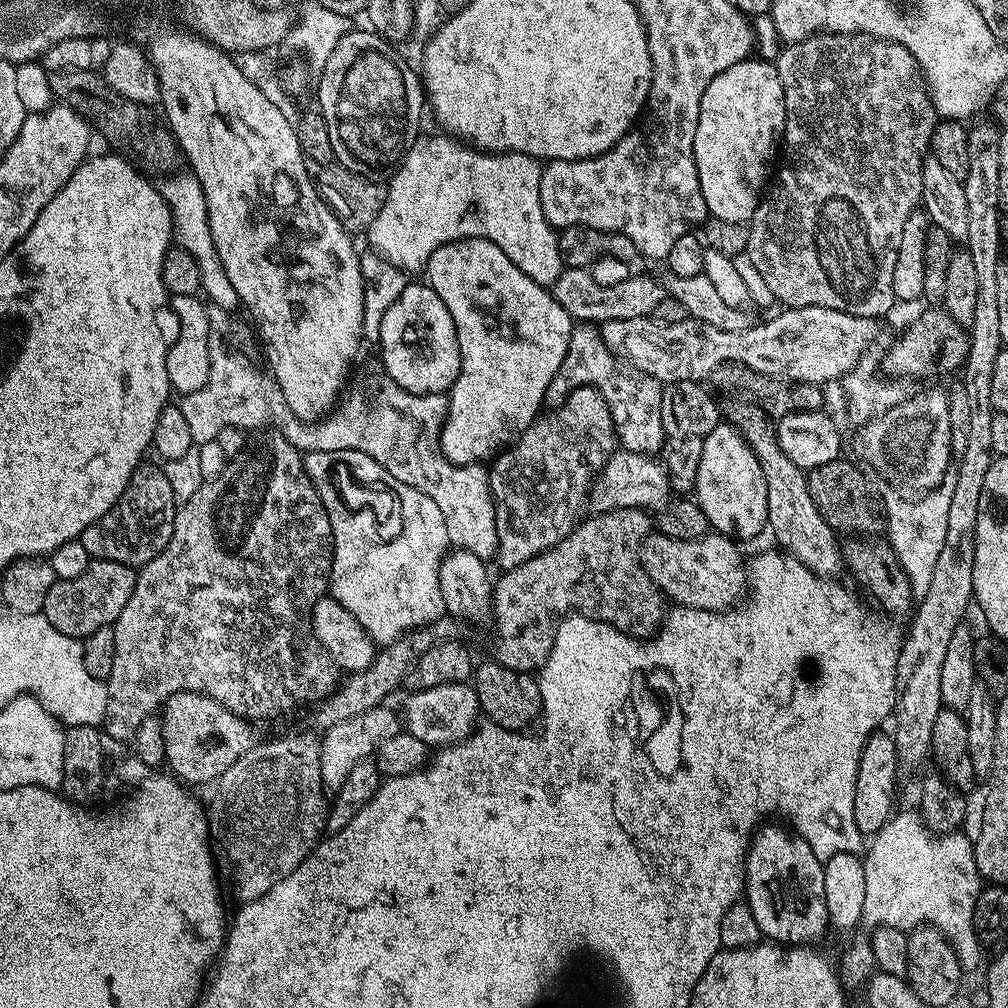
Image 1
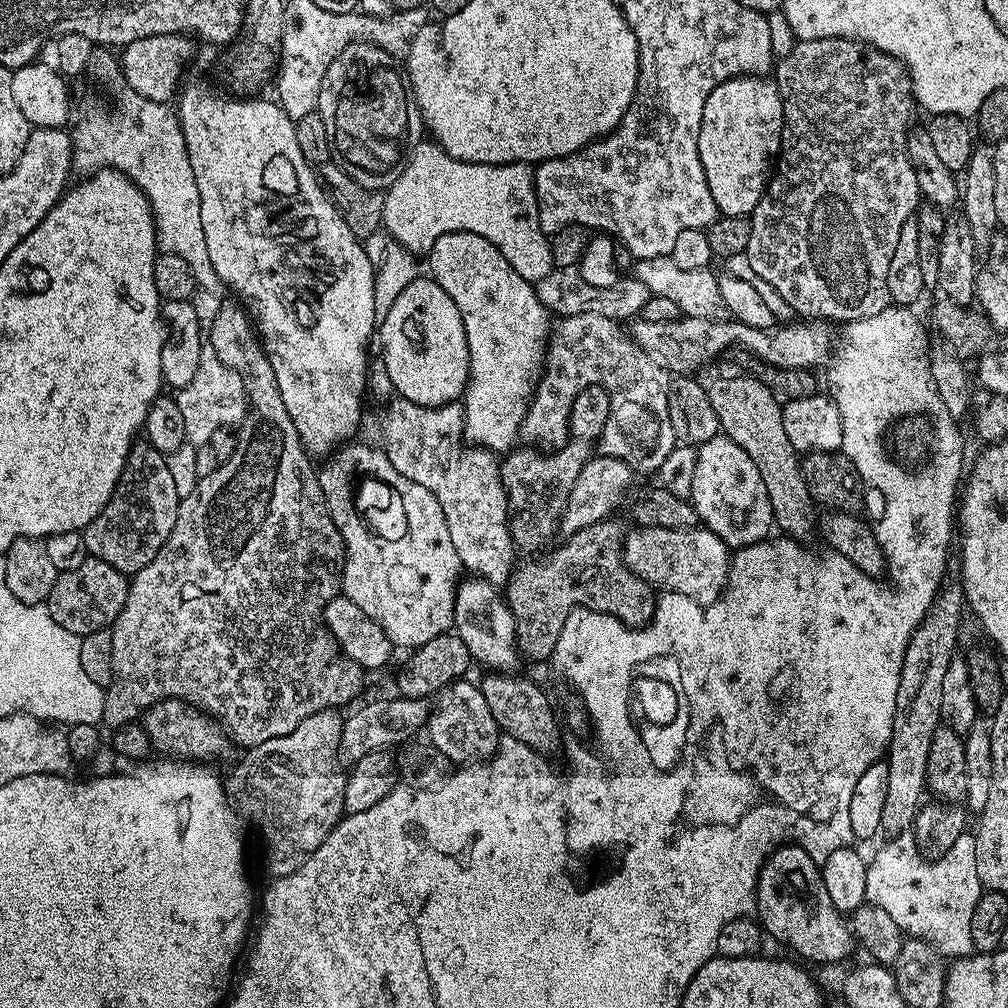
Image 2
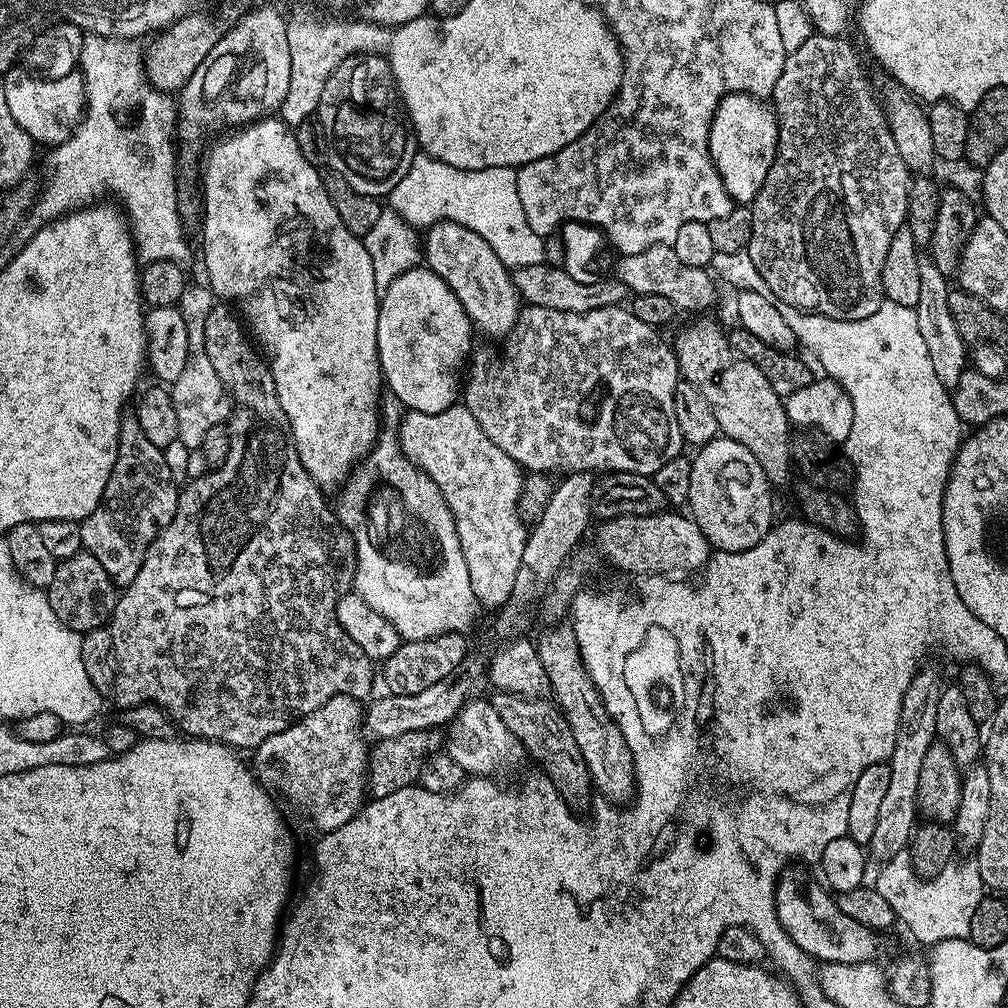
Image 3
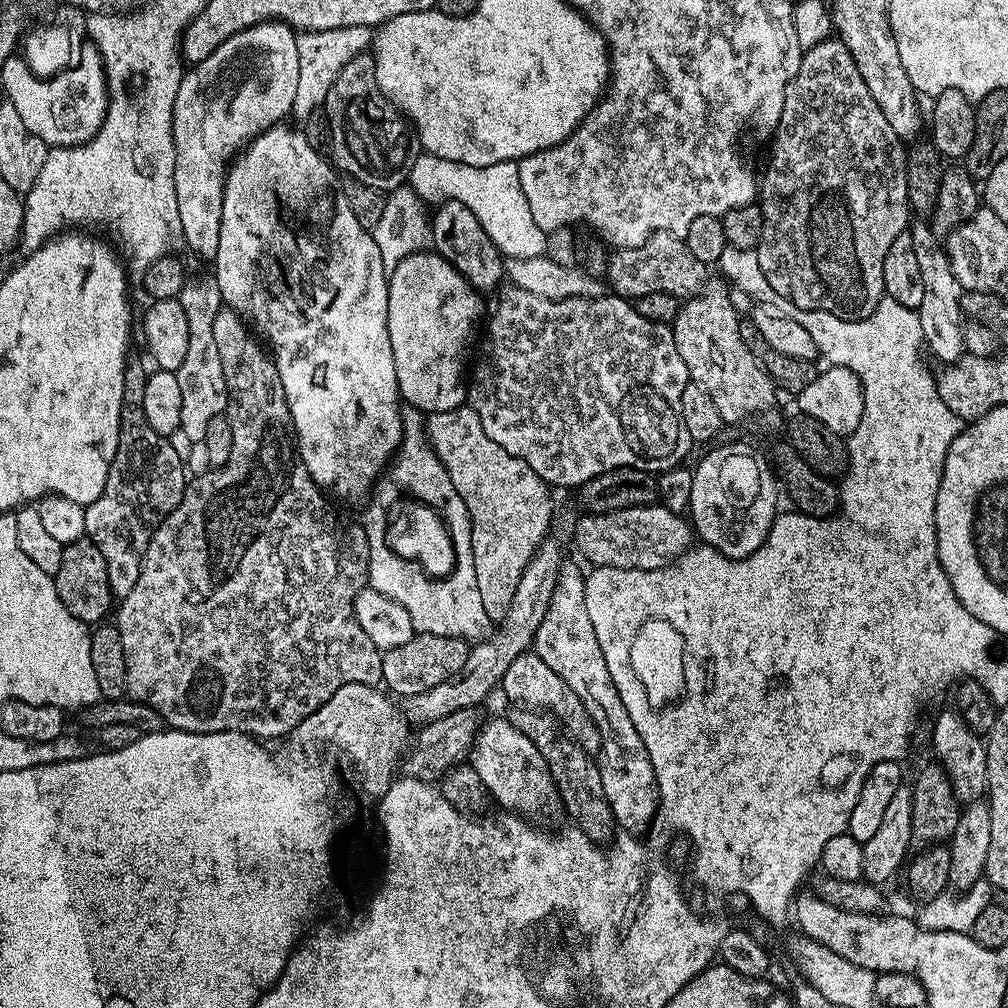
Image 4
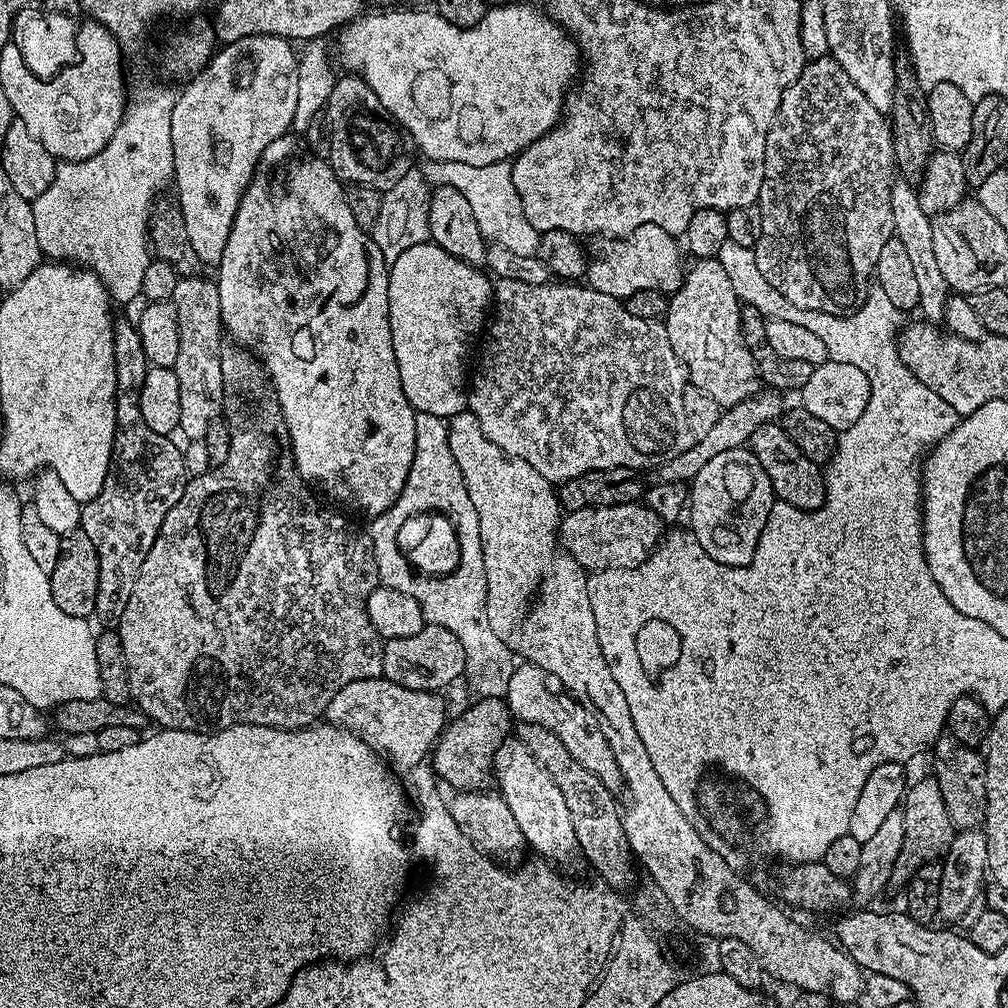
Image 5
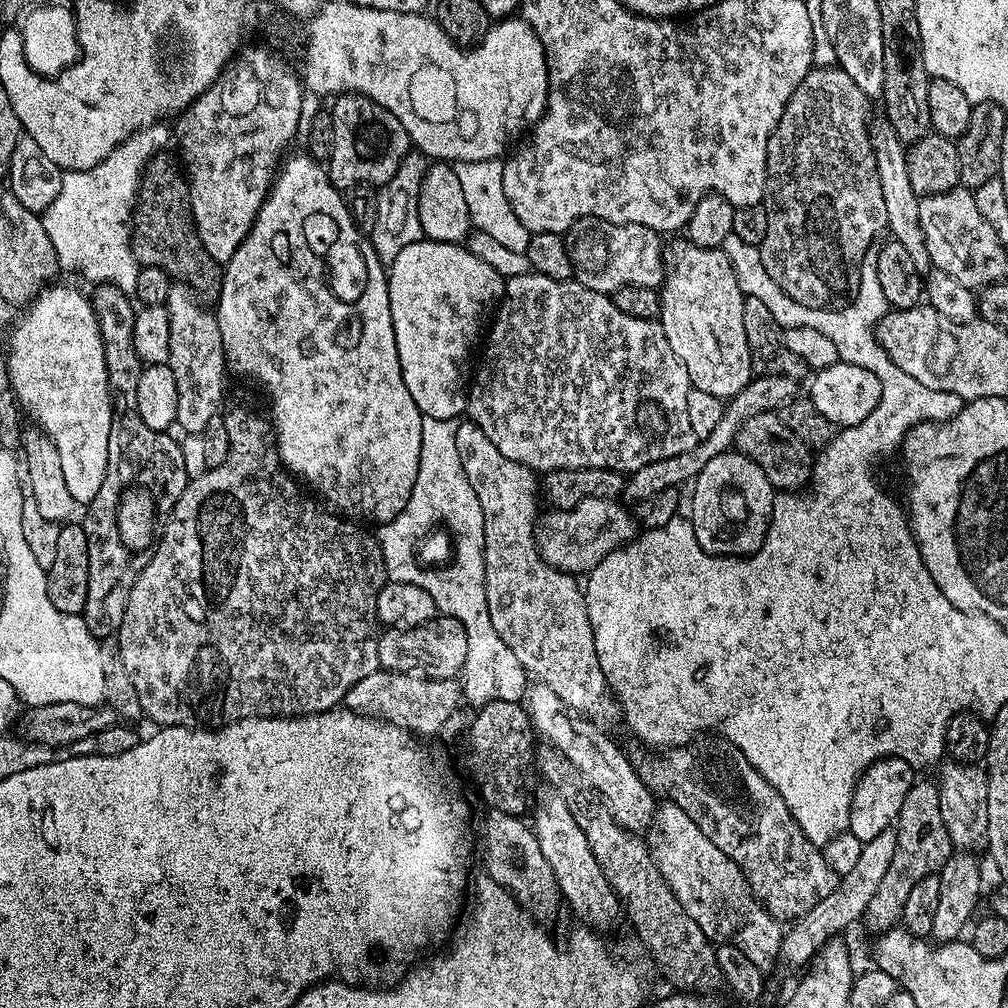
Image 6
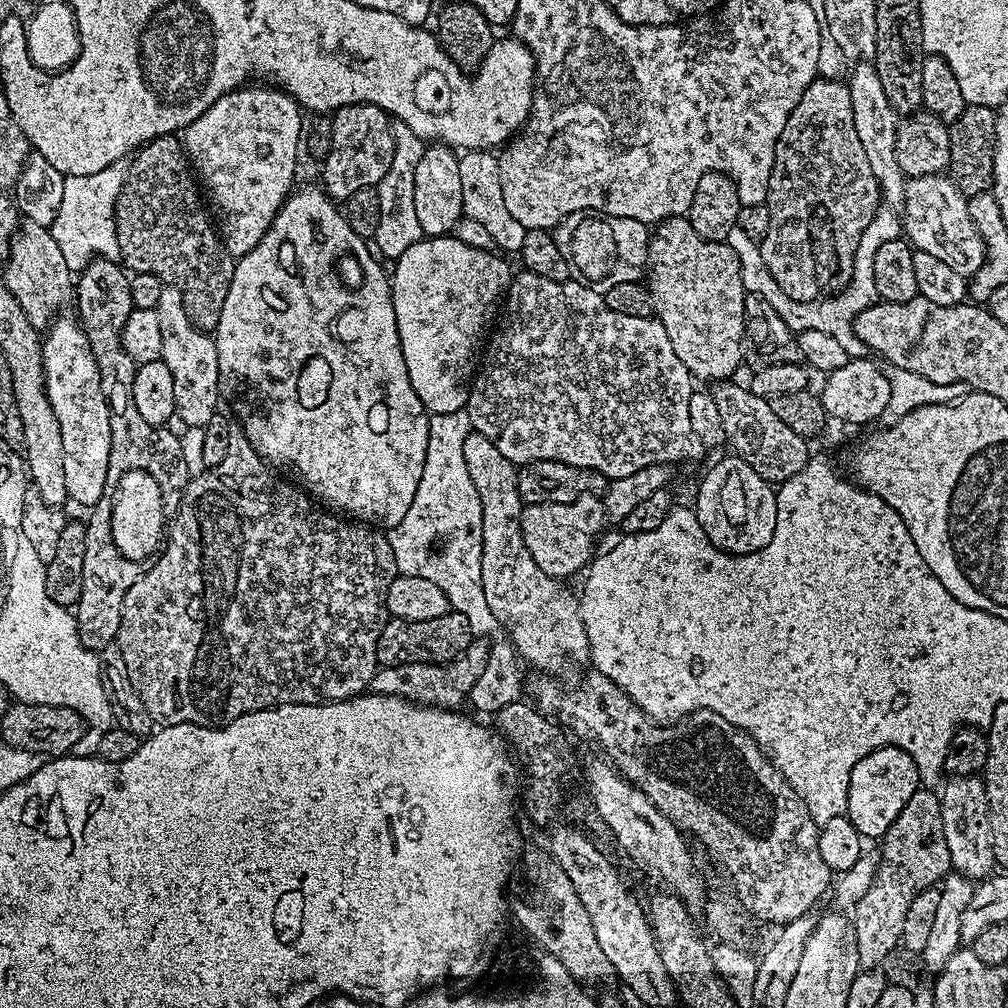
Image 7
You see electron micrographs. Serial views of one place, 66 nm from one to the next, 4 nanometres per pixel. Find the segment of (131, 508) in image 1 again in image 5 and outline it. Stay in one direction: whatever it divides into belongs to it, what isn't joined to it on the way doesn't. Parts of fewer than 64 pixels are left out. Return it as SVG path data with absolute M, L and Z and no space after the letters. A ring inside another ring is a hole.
M117 319L112 326L114 334L114 362L116 378L115 430L112 458L106 482L102 482L102 490L93 500L87 501L80 510L79 531L94 542L94 550L98 550L98 562L101 567L98 578L98 598L96 599L95 619L100 619L104 626L119 625L122 614L126 610L126 602L130 598L130 590L136 581L138 570L166 518L166 514L174 506L174 502L185 493L188 481L185 460L181 449L176 449L174 440L155 433L146 425L141 416L140 390L142 382L150 367L142 346L142 338L138 334L135 323L130 319Z

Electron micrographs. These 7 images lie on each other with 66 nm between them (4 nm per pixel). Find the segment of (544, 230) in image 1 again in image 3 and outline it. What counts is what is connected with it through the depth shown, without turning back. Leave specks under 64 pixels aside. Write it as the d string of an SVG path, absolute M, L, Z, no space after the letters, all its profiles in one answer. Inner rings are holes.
M418 154L414 162L410 162L410 170L406 170L406 178L392 188L390 208L417 230L427 230L440 220L465 224L490 242L494 254L498 254L510 270L543 264L544 246L538 244L544 244L545 237L540 236L538 242L534 242L535 232L526 228L528 219L522 218L524 206L518 206L522 198L514 194L514 186L518 186L518 182L516 174L510 174L510 168L487 168L482 174L464 174L461 168L442 166L441 160Z

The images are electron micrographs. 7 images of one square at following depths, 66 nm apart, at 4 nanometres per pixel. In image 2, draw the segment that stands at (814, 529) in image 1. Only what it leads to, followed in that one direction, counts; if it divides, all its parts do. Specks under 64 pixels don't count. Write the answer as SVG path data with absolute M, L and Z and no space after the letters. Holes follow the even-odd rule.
M712 366L705 367L699 373L698 379L701 386L706 390L710 398L710 406L714 406L714 414L718 414L720 431L723 435L730 437L758 466L758 474L762 474L762 482L766 482L766 494L770 494L770 506L772 507L772 519L777 529L781 528L781 533L787 534L792 538L804 538L808 531L813 531L814 525L818 520L818 512L814 507L803 478L801 468L801 457L790 446L790 438L786 438L786 426L782 426L782 414L784 409L779 400L772 397L772 392L760 381L757 375L743 374L744 376L719 376L712 369Z

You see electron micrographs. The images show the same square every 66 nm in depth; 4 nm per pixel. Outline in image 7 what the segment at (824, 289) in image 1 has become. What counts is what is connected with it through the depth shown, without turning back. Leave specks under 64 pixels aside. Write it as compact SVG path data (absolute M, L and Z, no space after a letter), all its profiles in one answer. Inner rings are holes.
M817 78L813 80L810 87L802 94L798 106L794 106L794 110L790 114L790 118L776 143L774 166L772 167L770 182L768 183L766 203L770 210L770 230L766 230L766 238L759 241L759 248L770 274L773 275L774 281L778 282L778 286L790 298L796 299L798 304L810 304L821 299L823 292L820 291L823 290L824 284L830 283L832 276L839 274L840 268L851 270L854 266L854 254L858 250L858 242L862 242L862 234L866 230L866 226L870 226L870 218L874 218L874 214L882 207L880 187L874 178L874 170L870 170L870 162L866 159L866 153L862 150L862 142L858 139L858 133L854 130L854 114L850 106L850 90L847 83L840 80Z

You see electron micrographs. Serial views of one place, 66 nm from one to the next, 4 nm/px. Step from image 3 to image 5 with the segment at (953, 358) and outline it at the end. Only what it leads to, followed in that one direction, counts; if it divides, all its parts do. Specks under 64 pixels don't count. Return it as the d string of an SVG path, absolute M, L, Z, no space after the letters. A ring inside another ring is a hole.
M903 178L897 179L892 185L890 194L890 208L892 210L892 231L894 239L902 242L906 255L914 266L916 281L918 281L918 294L920 295L919 315L928 322L940 322L944 311L948 308L950 289L946 278L942 278L942 270L938 266L938 257L934 255L933 217L927 216L920 205L920 193L913 185L905 182Z

